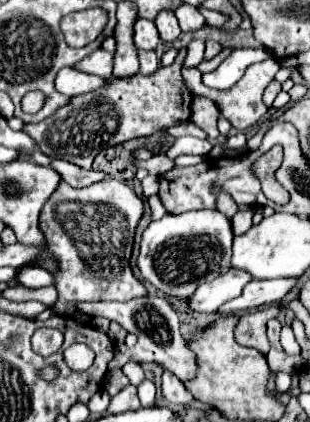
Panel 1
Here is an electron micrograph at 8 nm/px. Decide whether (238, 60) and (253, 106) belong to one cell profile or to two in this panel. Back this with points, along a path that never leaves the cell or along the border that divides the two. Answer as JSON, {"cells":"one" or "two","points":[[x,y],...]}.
{"cells":"two","points":[[202,74],[203,85],[214,90],[227,90],[232,88],[241,79],[249,65],[272,58]]}

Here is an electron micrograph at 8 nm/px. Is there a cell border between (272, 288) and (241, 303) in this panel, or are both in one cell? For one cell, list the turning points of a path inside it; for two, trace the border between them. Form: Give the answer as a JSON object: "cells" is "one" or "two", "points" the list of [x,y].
{"cells":"one","points":[[256,295]]}

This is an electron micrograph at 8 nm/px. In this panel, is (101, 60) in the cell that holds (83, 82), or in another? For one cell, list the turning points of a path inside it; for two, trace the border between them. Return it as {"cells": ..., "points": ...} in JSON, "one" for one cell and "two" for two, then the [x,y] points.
{"cells":"two","points":[[75,67],[79,69],[79,71],[84,71],[85,73],[92,73],[93,75],[98,75],[99,77],[109,79]]}

